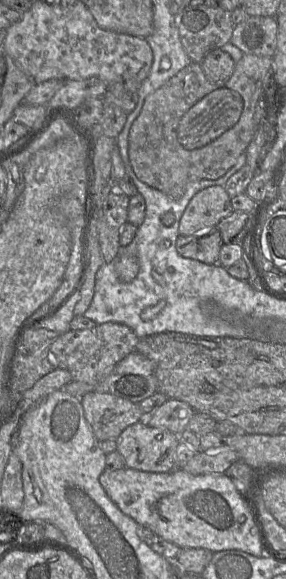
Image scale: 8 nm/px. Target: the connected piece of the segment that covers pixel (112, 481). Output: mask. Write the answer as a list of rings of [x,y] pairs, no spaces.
[[[125,467],[106,469],[99,482],[125,515],[181,549],[202,548],[213,553],[240,550],[270,558],[255,502],[250,497],[246,499],[226,474],[192,475],[182,468],[152,473]]]

